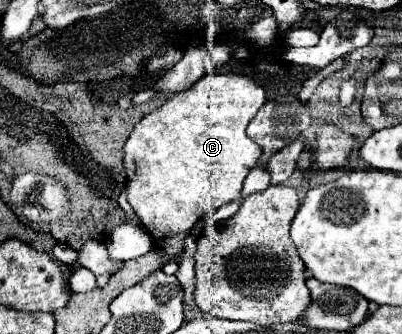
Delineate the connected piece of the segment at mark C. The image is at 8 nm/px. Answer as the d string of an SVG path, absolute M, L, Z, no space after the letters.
M213 73L201 77L191 89L175 93L159 109L143 117L131 131L125 143L125 173L127 199L135 209L141 225L151 233L155 247L161 247L167 261L183 253L183 243L199 217L211 207L221 207L241 197L243 179L255 167L261 147L245 133L249 117L253 117L265 103L265 91L249 77L235 73Z

